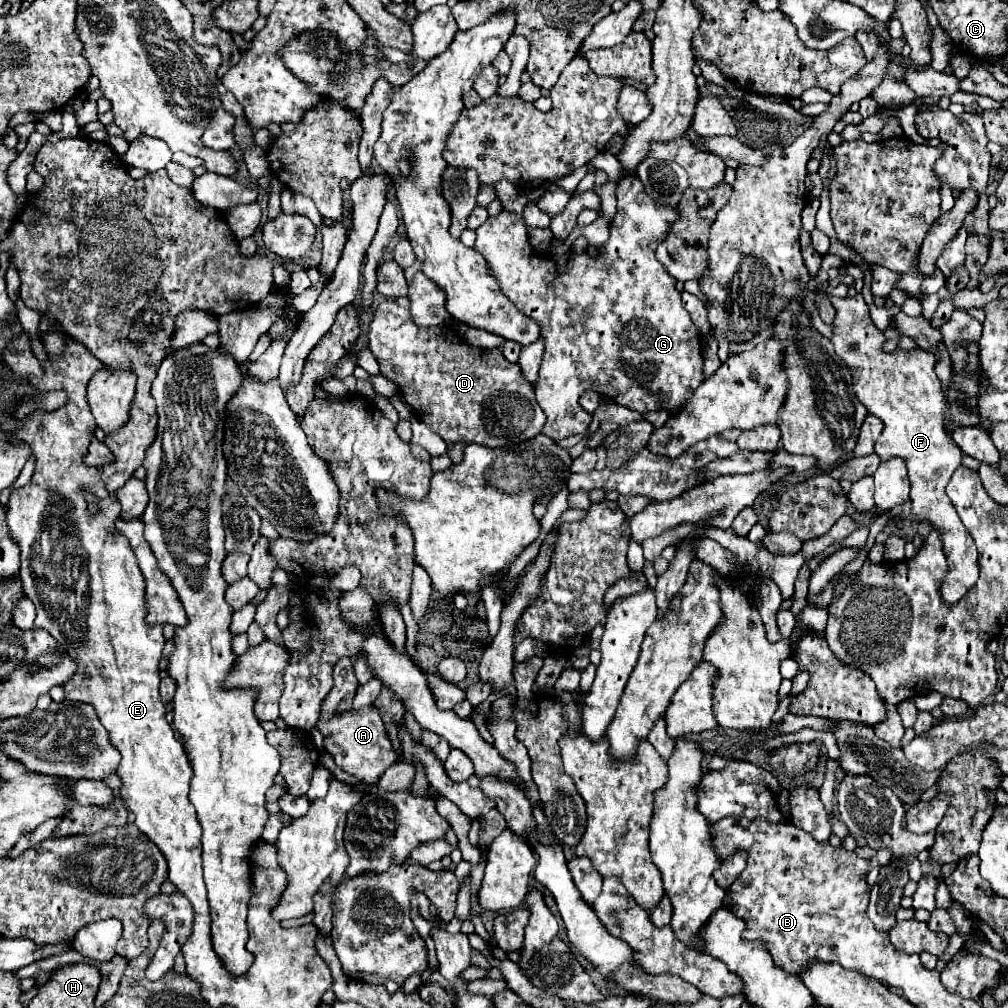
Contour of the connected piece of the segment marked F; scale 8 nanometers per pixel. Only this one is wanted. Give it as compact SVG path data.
M862 293L846 299L832 299L832 305L836 309L830 337L834 351L852 373L858 399L866 405L870 415L878 417L884 423L884 431L878 437L874 451L880 455L882 461L896 455L906 461L912 485L912 515L916 521L928 519L932 527L942 529L942 543L950 565L948 577L944 579L942 587L942 599L946 603L956 603L978 579L978 549L944 493L944 487L960 465L962 453L944 429L944 403L940 381L934 371L936 357L920 347L912 351L896 347L896 351L886 353L886 337L872 323Z

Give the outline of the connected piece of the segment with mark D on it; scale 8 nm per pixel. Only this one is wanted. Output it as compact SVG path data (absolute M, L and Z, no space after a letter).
M392 299L378 305L368 335L370 351L380 363L380 373L400 387L402 397L414 409L416 417L446 441L448 457L454 465L462 461L464 447L470 443L486 447L510 447L514 443L536 437L546 423L546 415L540 405L536 405L534 385L528 385L528 381L524 381L520 367L516 363L512 365L510 361L506 361L500 349L472 347L456 337L458 335L454 333L454 329L446 325L418 327L412 321L408 309L400 307Z

